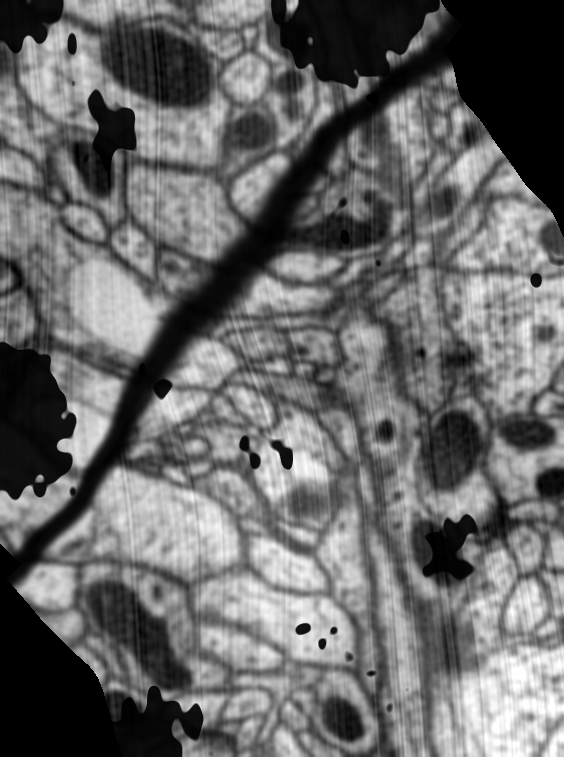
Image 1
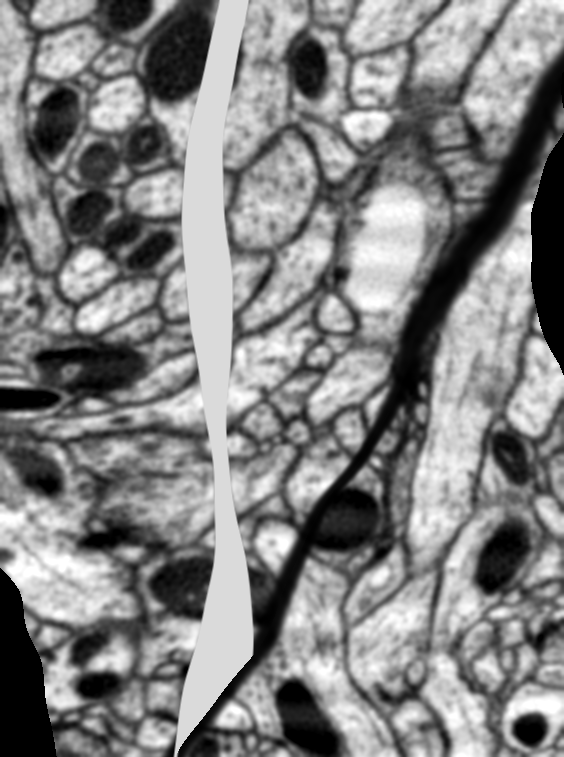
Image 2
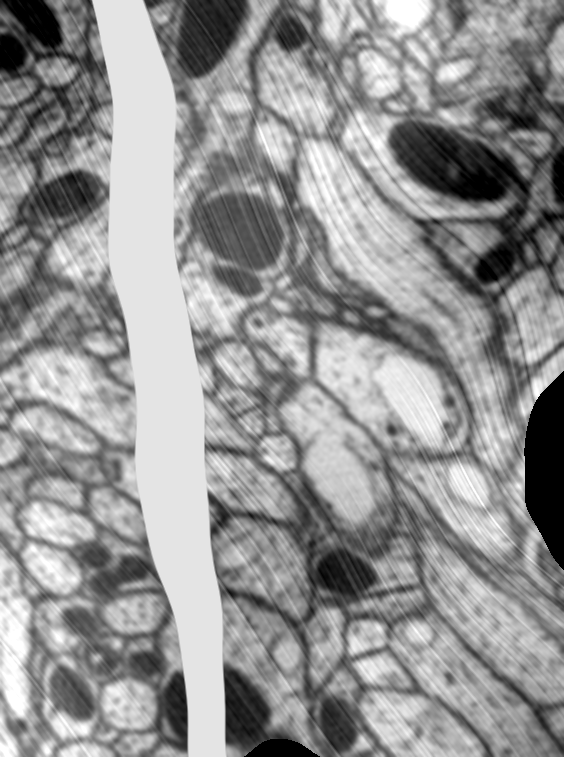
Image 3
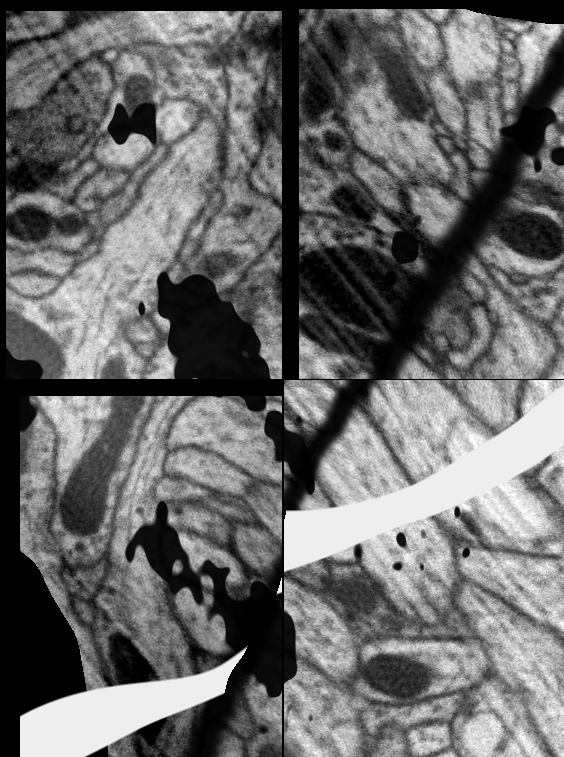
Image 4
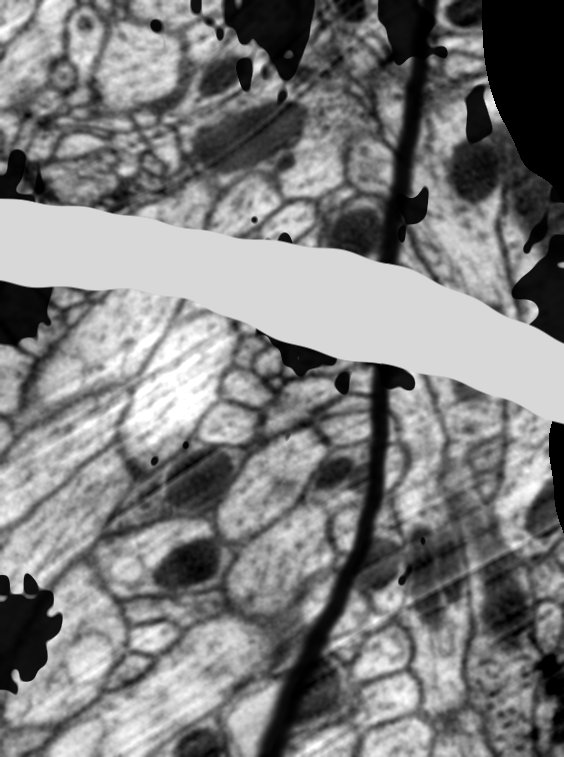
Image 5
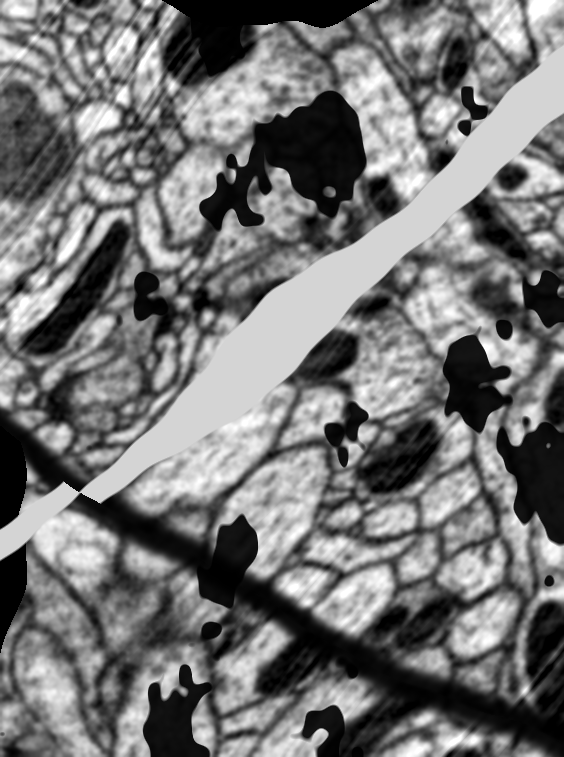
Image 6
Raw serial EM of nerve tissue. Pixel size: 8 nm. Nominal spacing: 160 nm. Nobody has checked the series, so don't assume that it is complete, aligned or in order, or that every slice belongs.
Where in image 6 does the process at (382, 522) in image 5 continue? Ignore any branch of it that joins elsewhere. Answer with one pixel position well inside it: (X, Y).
(481, 679)

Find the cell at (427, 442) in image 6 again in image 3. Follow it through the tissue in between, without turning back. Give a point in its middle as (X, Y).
(75, 384)

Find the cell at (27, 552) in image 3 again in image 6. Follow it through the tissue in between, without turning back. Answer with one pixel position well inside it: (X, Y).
(486, 626)

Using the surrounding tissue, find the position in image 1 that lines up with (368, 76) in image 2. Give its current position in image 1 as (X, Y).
(37, 175)

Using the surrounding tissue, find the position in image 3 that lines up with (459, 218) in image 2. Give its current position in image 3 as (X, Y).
(413, 517)

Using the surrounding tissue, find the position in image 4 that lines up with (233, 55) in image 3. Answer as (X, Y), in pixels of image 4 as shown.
(336, 116)

